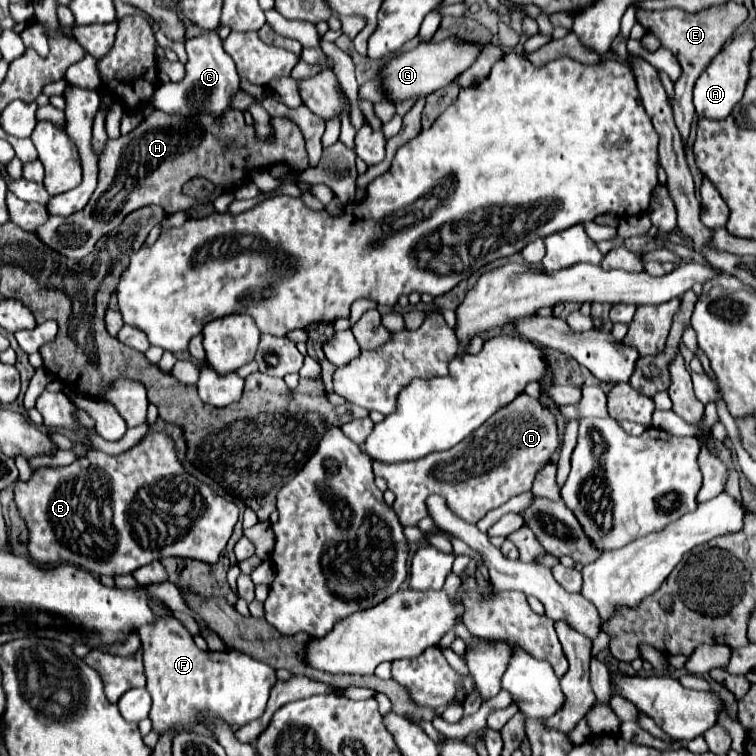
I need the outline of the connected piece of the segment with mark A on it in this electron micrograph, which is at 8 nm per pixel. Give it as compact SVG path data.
M749 31L749 33L735 35L719 51L719 55L711 59L711 63L695 83L695 109L699 117L725 119L725 115L729 115L729 111L741 101L745 85L749 81L749 63L751 63L753 49L755 49L755 35Z

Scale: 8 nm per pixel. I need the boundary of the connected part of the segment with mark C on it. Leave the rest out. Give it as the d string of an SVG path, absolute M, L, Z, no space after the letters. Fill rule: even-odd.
M217 32L204 33L198 37L187 39L185 50L189 61L185 65L185 79L181 83L160 85L151 95L149 103L165 113L181 113L181 115L197 115L203 111L211 111L221 115L229 109L231 97L239 91L239 73L235 63L225 55L223 44Z

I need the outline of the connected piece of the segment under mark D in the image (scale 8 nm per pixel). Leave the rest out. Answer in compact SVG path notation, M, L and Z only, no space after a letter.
M521 393L513 403L509 403L509 407L497 411L485 427L479 427L457 447L403 463L373 461L373 473L383 477L387 481L387 489L395 493L393 509L401 525L417 525L427 517L425 499L433 493L445 497L449 507L461 519L477 523L491 509L507 503L511 497L531 491L533 477L545 463L549 463L557 447L559 435L551 411L541 407L539 399L531 399Z

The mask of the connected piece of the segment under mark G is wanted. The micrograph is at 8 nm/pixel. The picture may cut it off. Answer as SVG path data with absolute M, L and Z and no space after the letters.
M449 37L437 43L421 43L415 49L407 53L397 53L391 57L387 67L381 73L381 83L387 91L387 95L397 103L407 97L427 97L445 85L449 85L457 75L461 75L465 69L469 69L479 53L483 51L483 45L479 43L467 43L457 37Z

